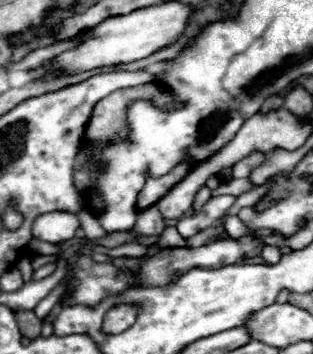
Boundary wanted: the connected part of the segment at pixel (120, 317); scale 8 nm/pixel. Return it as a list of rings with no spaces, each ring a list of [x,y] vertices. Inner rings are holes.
[[[116,305],[106,313],[102,333],[116,335],[116,333],[128,329],[130,325],[134,325],[134,321],[136,321],[136,307],[132,307],[132,305]]]

